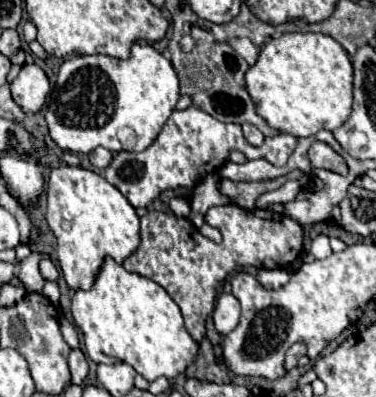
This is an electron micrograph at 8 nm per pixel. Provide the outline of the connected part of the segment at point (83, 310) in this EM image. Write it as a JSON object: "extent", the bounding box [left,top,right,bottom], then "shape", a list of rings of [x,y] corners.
{"extent":[71,258,199,380],"shape":[[[105,258],[89,290],[75,290],[71,300],[75,324],[83,332],[85,352],[97,364],[111,364],[111,356],[133,366],[145,380],[183,374],[195,360],[199,346],[183,326],[183,316],[173,298],[157,282],[127,272],[113,258]]]}

